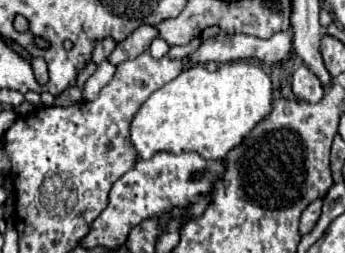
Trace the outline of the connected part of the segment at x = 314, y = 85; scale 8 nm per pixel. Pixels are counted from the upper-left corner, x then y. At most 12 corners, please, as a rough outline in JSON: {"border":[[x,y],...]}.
{"border":[[306,64],[292,74],[296,98],[318,102],[322,82]]}

